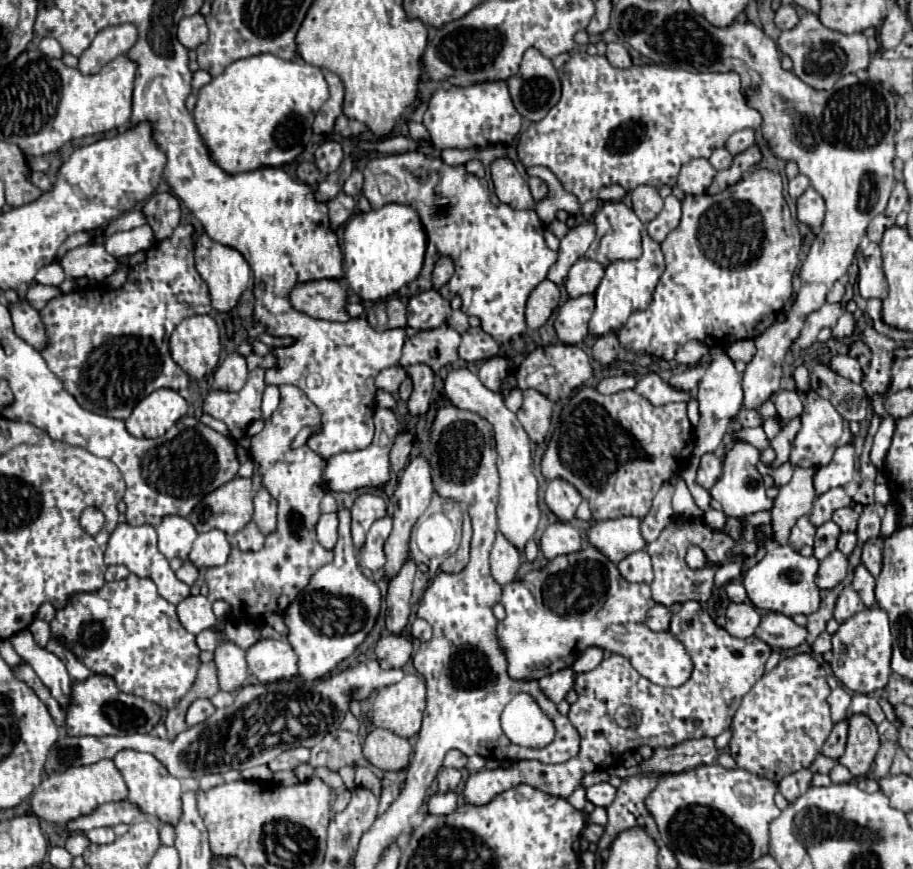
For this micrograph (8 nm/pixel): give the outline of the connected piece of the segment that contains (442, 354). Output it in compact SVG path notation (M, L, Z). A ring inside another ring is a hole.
M443 324L433 330L417 332L405 340L399 366L407 368L413 364L427 364L433 372L439 372L443 366L459 360L457 348L461 344L459 332Z

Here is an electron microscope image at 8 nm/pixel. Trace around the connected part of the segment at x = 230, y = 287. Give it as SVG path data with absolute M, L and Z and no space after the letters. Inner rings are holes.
M201 234L195 240L195 266L197 266L197 272L201 274L201 278L209 286L211 304L217 312L229 312L237 304L239 296L245 292L245 288L249 286L249 280L251 280L251 268L249 268L245 256L231 246L213 242L207 234Z

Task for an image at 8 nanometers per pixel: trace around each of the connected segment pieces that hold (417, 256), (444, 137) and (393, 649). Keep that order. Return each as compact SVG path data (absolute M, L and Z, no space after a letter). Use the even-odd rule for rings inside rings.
M385 204L379 210L357 214L349 220L343 234L343 258L347 286L361 300L385 300L401 286L413 282L421 268L427 248L427 234L423 230L417 210L405 204Z
M485 82L467 88L439 88L427 106L423 124L429 130L433 144L443 148L487 148L495 144L509 146L521 130L521 114L515 110L505 82Z
M383 636L375 646L375 658L383 670L401 668L411 658L413 646L405 636Z

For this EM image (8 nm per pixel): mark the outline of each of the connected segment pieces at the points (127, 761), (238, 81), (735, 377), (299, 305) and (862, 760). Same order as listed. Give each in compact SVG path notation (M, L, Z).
M121 750L115 754L113 764L123 774L125 784L129 788L127 800L137 804L145 814L153 814L159 818L159 822L177 824L177 818L181 818L181 782L169 774L169 770L153 756L137 750Z
M257 54L257 56L249 56L249 58L243 58L243 60L237 60L233 64L229 64L225 68L223 74L219 74L217 78L213 78L207 86L203 86L199 90L199 96L197 96L197 106L193 110L193 120L195 120L195 126L199 130L199 136L203 138L207 150L209 150L209 156L211 160L227 174L239 174L239 172L251 172L251 170L257 170L257 168L263 168L263 166L271 166L271 168L281 168L285 164L291 164L301 152L303 148L307 146L309 138L311 138L311 124L313 124L313 118L317 114L317 110L321 108L321 104L329 98L329 88L327 88L327 82L323 78L323 72L321 68L317 66L311 66L303 60L281 60L279 56L275 54Z
M711 348L711 364L705 372L705 376L699 382L699 394L697 394L697 402L699 402L699 412L701 412L701 420L695 428L695 448L693 448L693 458L701 458L707 452L713 452L731 420L737 416L737 412L743 406L743 390L741 390L741 374L735 370L733 360L727 356L727 352L723 348Z
M311 280L305 284L295 284L289 294L291 306L299 312L309 314L311 318L347 322L345 312L345 286L337 280Z
M853 714L849 716L847 750L837 762L847 766L853 776L865 776L877 756L879 746L881 742L873 720L865 714Z

